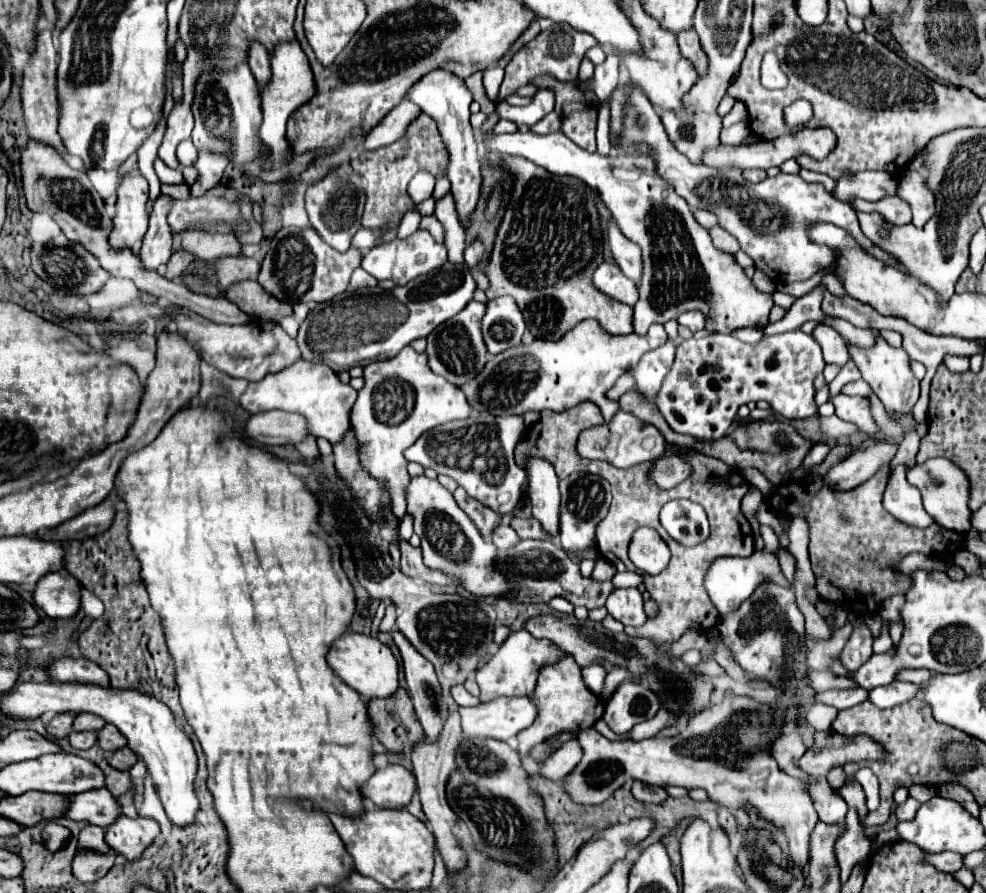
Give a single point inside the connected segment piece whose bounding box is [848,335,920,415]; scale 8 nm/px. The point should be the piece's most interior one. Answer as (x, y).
(887, 370)

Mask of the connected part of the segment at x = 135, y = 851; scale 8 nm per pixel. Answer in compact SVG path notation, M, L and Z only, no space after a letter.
M120 817L114 825L110 825L106 829L106 843L120 855L126 857L126 861L136 861L144 855L144 851L156 841L156 837L160 835L160 825L154 819L146 819L146 817L138 817L138 819L130 819L130 817Z

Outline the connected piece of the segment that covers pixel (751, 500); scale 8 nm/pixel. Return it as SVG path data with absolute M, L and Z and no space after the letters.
M750 491L750 493L746 493L746 497L742 499L742 513L744 513L744 517L748 519L748 523L750 523L750 527L752 527L752 535L754 535L756 539L760 537L760 523L758 523L758 519L756 519L756 511L758 511L760 503L762 503L760 491Z

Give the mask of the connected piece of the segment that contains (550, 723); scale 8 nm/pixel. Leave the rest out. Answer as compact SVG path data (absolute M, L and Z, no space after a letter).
M564 657L558 665L548 665L540 671L532 699L534 699L534 705L538 709L538 717L530 727L526 727L518 733L520 757L526 757L534 745L542 743L544 739L548 739L552 735L558 735L562 731L578 733L582 729L592 727L604 713L604 701L600 697L596 697L584 685L582 675L580 675L580 667L572 657Z

